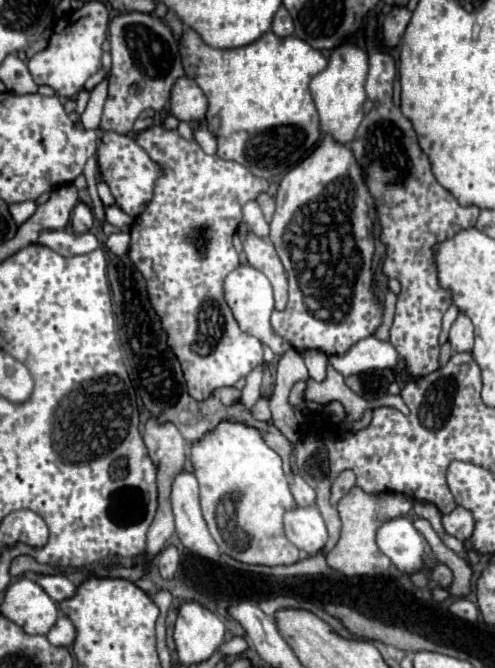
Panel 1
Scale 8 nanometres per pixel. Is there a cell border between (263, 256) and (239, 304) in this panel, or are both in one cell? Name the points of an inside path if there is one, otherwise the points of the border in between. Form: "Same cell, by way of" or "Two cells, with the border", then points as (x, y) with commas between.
Two cells, with the border (246, 263), (252, 266), (252, 268), (263, 272), (270, 281), (275, 300), (275, 311)

